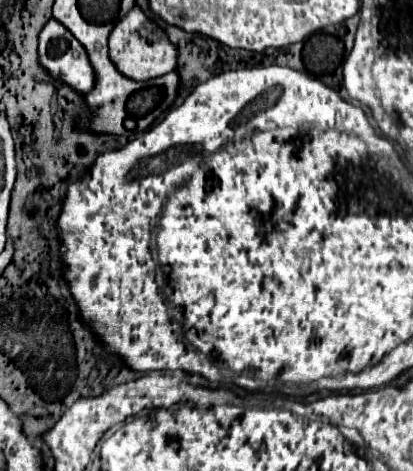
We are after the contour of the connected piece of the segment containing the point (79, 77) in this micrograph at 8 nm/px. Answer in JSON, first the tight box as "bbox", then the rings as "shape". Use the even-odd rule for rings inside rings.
{"bbox":[38,19,94,93],"shape":[[[50,19],[40,31],[38,63],[48,71],[48,75],[52,75],[54,81],[74,89],[76,93],[88,93],[94,83],[92,65],[88,63],[88,55],[84,55],[84,47],[80,47],[80,43],[76,43],[72,33],[66,27],[62,27],[62,23],[56,23],[56,19]]]}

